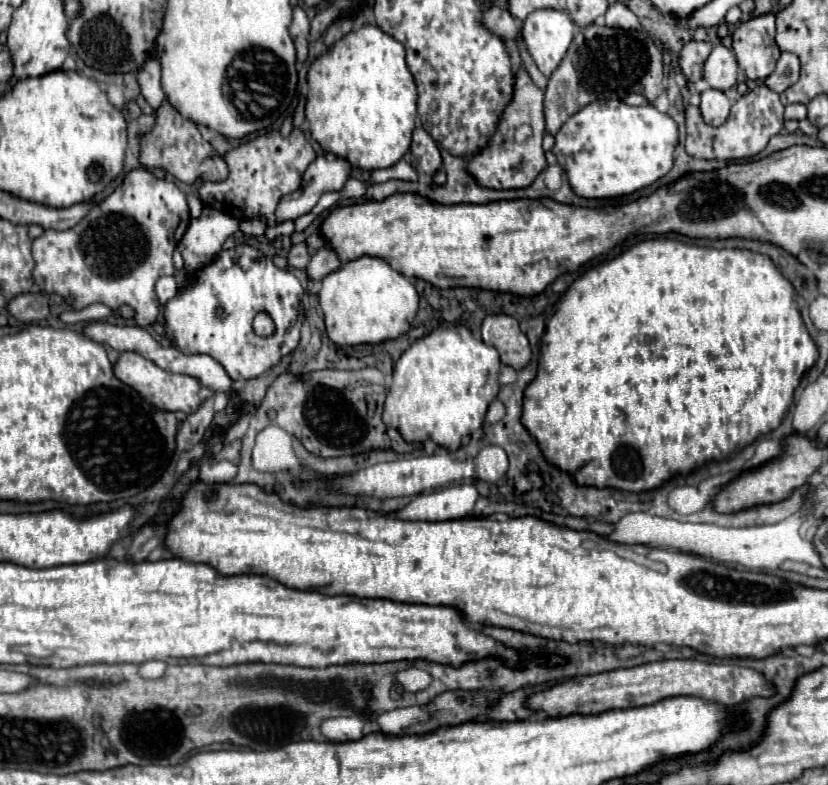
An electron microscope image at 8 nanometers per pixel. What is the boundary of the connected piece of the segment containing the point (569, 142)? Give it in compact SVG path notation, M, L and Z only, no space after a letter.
M620 99L594 101L572 115L556 135L552 153L566 171L576 195L588 199L618 197L652 185L672 169L678 127L654 105L632 107Z

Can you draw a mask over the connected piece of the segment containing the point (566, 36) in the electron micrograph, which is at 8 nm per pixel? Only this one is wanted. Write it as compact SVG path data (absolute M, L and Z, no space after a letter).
M532 11L524 21L522 37L536 67L542 71L542 75L550 77L574 39L574 23L564 11Z

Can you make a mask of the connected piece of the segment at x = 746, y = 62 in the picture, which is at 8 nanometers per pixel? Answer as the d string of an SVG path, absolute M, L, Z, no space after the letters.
M774 13L752 17L740 23L732 35L738 65L752 81L764 81L778 63L780 49L774 41L774 17Z

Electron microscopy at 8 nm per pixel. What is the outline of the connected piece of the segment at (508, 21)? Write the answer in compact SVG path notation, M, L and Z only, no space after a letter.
M492 7L486 15L484 15L484 25L500 35L502 39L514 39L516 37L516 21L512 19L512 15L508 11L502 11L498 7Z

